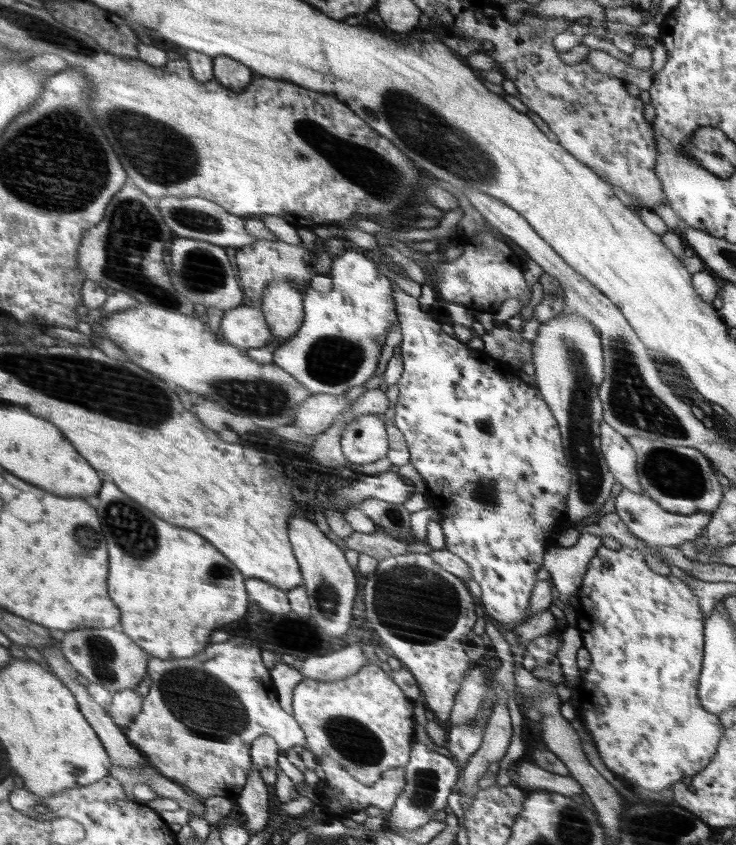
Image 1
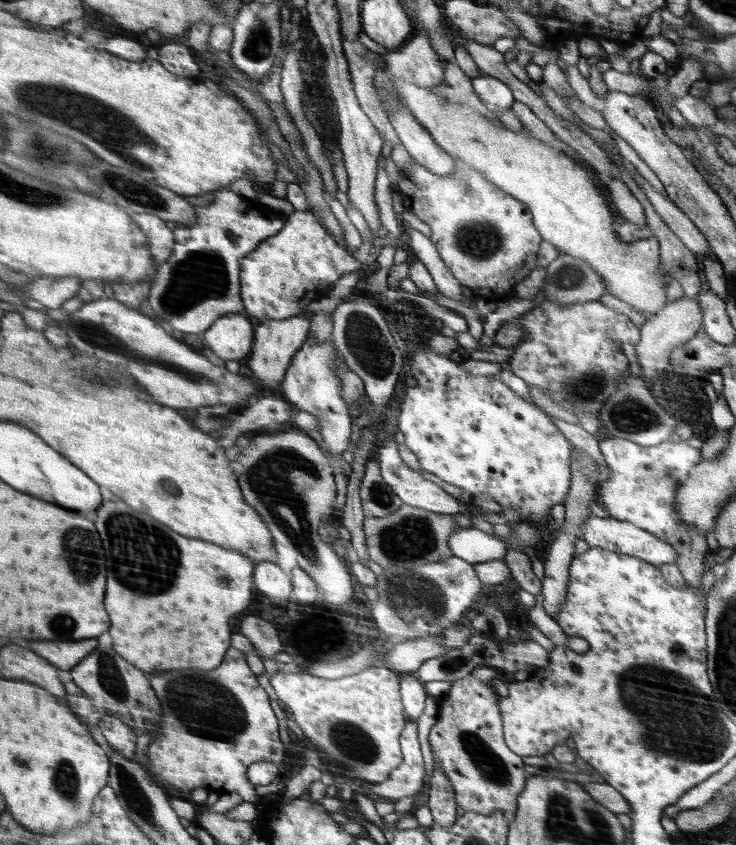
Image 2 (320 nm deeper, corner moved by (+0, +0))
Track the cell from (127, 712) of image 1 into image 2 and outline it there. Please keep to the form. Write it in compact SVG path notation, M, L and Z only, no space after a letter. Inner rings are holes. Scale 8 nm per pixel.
M103 712L99 727L113 751L122 754L126 759L135 759L137 736L134 735L134 731L128 725Z

